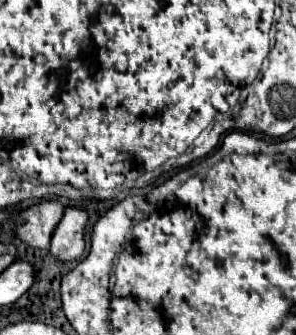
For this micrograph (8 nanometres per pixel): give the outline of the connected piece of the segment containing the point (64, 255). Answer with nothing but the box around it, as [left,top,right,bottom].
[51,208,87,262]

